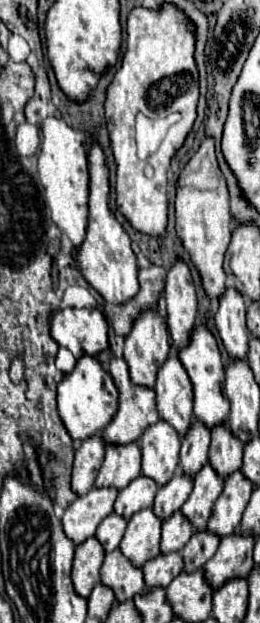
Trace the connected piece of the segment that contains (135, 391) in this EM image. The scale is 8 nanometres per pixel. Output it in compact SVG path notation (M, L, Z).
M112 357L108 371L110 371L110 375L112 375L112 379L114 379L114 383L116 383L118 391L120 391L120 405L118 405L118 411L116 411L112 423L104 431L104 441L106 443L116 443L116 445L138 441L142 431L148 425L152 425L152 423L156 423L160 419L158 409L156 409L156 391L130 381L130 373L128 373L128 365L126 365L124 357Z

